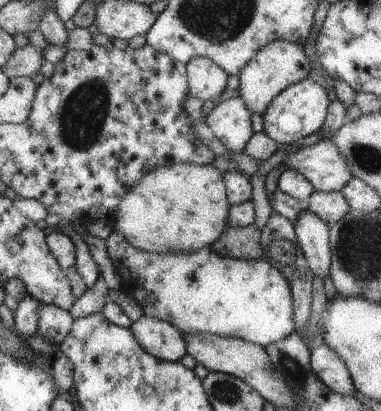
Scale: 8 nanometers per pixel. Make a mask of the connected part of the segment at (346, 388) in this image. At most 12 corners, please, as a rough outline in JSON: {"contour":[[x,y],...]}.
{"contour":[[326,343],[310,350],[311,371],[332,392],[354,395],[349,370]]}

